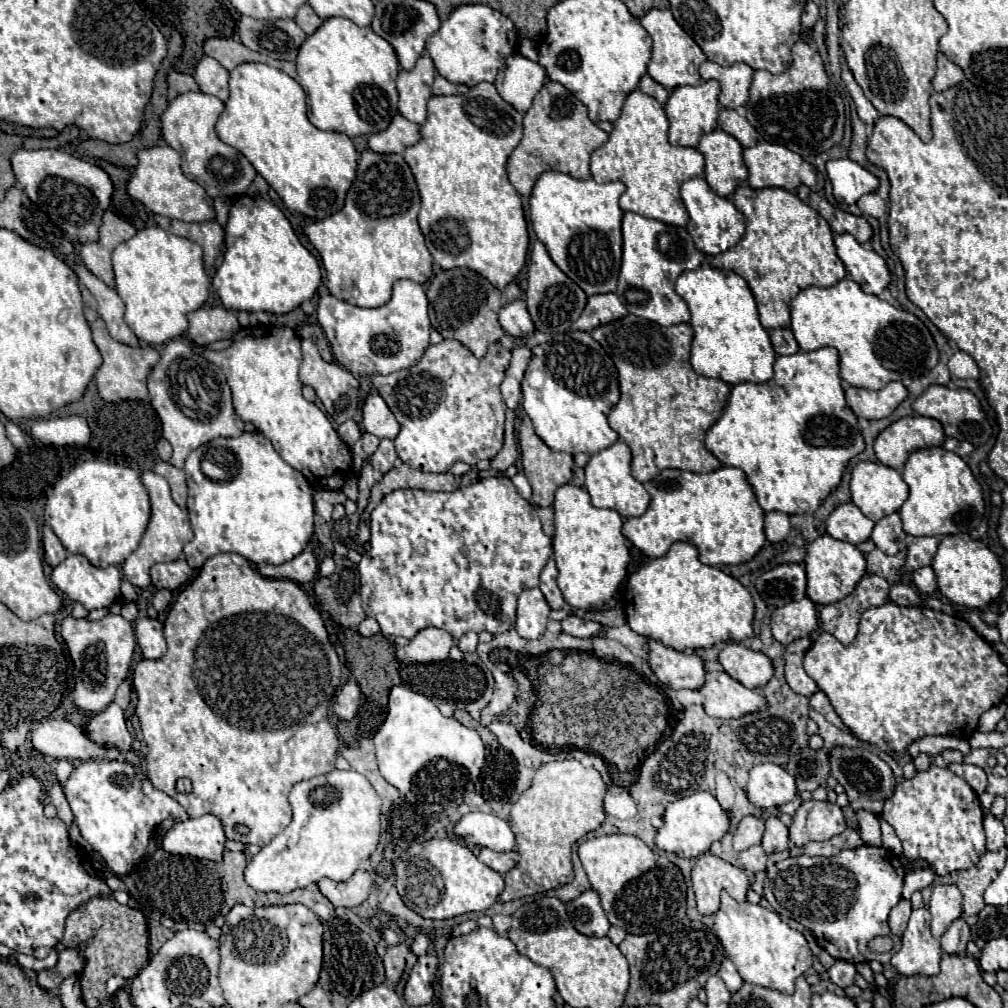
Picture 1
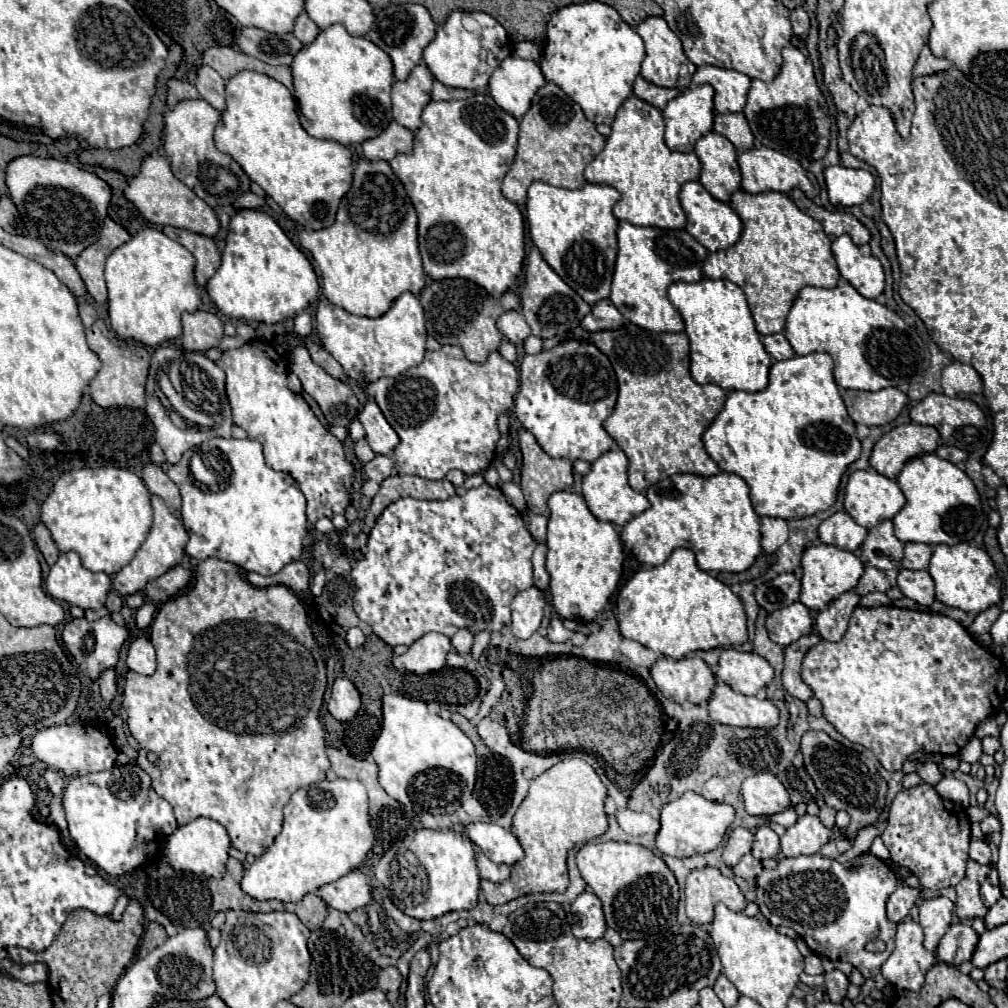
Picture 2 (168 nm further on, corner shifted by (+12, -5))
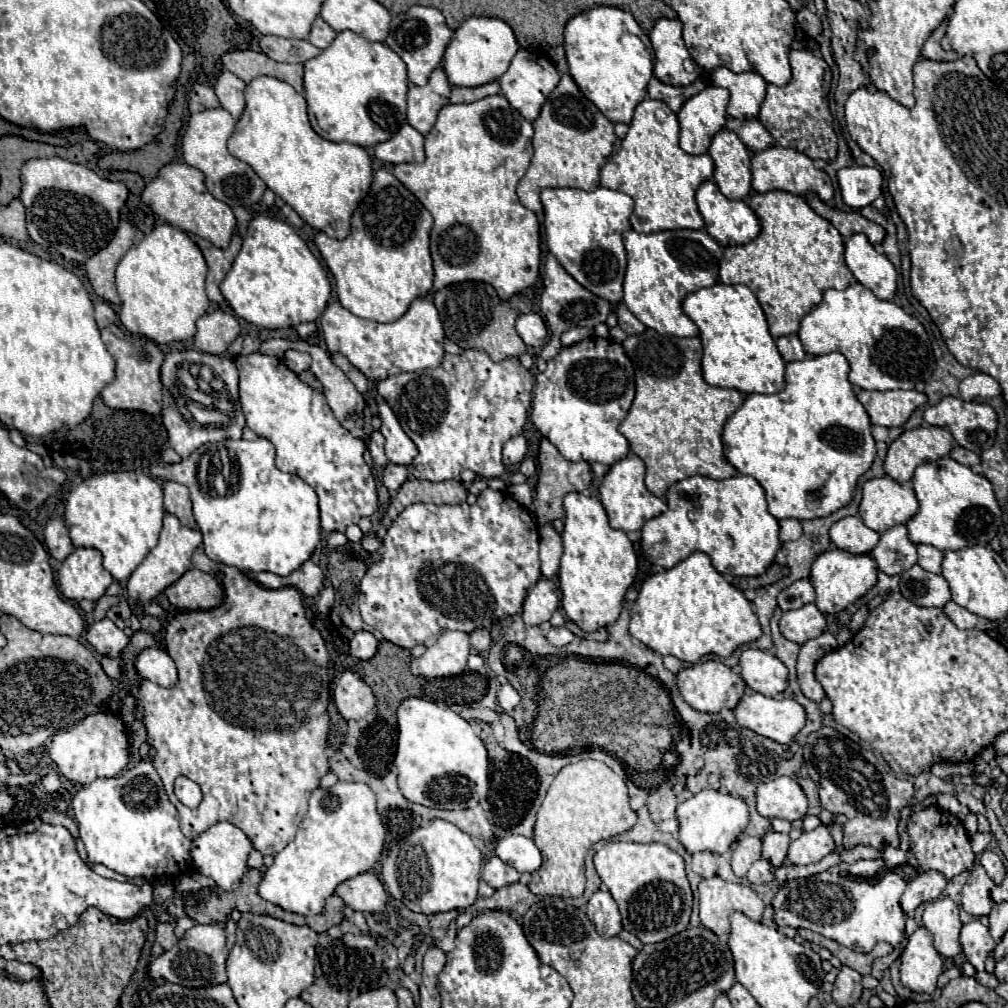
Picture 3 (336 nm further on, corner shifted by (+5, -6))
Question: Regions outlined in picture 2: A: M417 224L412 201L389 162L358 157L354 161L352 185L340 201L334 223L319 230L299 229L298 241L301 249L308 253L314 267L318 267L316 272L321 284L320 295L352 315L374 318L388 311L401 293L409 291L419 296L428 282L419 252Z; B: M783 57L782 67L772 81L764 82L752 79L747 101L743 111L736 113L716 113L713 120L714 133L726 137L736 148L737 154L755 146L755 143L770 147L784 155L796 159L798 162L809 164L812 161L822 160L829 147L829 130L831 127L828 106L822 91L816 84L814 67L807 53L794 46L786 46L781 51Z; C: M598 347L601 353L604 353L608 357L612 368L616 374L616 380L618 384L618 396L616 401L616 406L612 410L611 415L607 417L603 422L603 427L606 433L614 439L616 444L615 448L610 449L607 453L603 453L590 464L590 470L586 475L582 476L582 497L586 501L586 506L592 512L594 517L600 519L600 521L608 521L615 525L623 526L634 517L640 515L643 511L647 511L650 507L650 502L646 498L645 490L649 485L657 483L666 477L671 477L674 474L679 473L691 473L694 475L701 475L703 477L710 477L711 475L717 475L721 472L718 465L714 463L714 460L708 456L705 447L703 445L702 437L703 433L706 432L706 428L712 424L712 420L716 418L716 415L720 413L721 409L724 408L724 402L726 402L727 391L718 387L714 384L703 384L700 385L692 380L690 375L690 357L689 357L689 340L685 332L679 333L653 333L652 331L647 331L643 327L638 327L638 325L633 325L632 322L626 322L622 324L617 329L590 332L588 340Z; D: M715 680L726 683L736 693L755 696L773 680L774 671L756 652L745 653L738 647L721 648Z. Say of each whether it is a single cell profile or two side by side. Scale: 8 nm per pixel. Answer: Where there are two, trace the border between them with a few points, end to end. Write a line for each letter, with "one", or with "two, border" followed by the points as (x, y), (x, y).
A: one
B: two, border (741, 111), (749, 127), (756, 142)
C: two, border (616, 444), (627, 459), (626, 476), (628, 483), (636, 490), (644, 492)
D: one

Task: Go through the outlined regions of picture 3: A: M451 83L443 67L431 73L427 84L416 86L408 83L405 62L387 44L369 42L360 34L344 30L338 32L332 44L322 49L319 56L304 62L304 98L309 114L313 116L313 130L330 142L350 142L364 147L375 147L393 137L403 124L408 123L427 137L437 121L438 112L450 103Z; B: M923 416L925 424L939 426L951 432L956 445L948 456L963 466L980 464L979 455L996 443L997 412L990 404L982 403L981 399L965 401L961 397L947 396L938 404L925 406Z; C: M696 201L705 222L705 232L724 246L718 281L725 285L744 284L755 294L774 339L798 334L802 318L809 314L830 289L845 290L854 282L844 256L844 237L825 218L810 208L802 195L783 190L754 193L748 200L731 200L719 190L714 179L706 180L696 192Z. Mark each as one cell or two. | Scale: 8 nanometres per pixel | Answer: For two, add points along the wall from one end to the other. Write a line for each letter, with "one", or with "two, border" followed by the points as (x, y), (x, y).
A: two, border (409, 84), (406, 91), (407, 106), (405, 116), (407, 122)
B: two, border (956, 445), (966, 447), (978, 455)
C: two, border (747, 200), (748, 205), (760, 222), (760, 231), (746, 243), (730, 244), (724, 247)

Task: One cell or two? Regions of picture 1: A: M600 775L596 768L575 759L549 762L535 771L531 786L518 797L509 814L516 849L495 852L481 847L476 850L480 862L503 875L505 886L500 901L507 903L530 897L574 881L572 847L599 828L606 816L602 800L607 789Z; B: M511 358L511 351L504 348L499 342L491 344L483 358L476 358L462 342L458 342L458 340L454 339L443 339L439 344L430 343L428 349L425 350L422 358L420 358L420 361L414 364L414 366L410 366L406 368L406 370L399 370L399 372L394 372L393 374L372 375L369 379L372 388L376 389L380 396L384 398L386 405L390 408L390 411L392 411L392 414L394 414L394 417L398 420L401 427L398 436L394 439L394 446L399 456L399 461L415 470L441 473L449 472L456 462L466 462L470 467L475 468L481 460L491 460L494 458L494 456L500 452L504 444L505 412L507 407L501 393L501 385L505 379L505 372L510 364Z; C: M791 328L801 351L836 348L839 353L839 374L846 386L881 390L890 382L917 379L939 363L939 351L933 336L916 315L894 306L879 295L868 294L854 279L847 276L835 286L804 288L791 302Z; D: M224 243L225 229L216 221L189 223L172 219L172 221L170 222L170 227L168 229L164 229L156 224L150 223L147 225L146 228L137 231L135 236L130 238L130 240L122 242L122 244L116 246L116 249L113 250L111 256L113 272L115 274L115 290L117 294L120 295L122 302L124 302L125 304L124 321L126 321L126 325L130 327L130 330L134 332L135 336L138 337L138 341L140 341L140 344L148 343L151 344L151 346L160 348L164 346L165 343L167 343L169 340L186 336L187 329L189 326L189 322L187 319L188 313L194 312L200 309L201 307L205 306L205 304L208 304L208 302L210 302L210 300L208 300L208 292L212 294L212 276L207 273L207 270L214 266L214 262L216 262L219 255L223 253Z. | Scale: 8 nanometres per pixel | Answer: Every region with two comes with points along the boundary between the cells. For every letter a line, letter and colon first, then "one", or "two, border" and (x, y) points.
A: two, border (515, 849), (519, 859), (503, 875)
B: one
C: one
D: two, border (166, 229), (193, 241), (202, 250), (203, 265), (207, 269)

